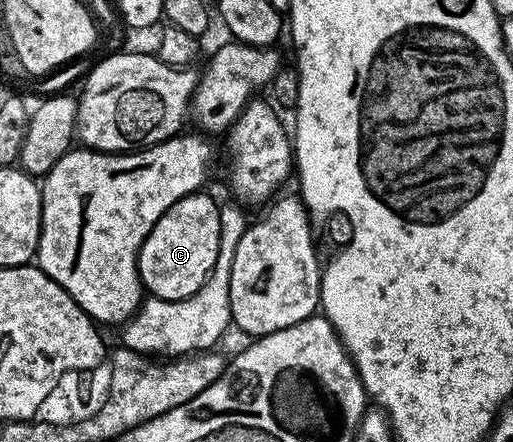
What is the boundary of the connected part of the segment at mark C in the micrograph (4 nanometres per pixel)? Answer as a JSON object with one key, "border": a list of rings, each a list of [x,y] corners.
{"border":[[[193,193],[179,199],[162,213],[146,241],[142,241],[136,268],[141,288],[153,299],[178,301],[198,293],[218,261],[221,204],[204,194]]]}

